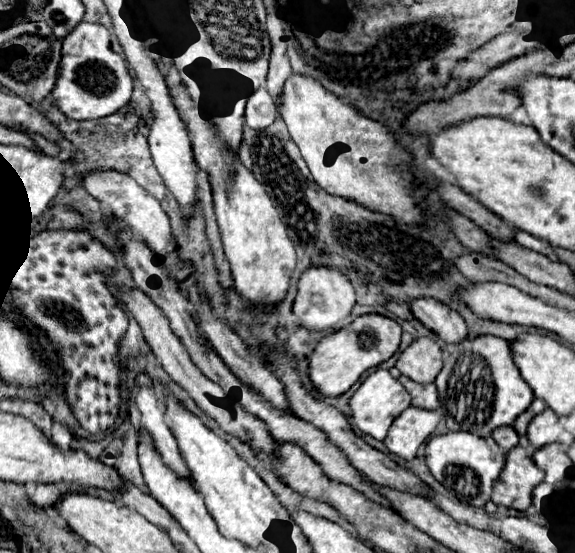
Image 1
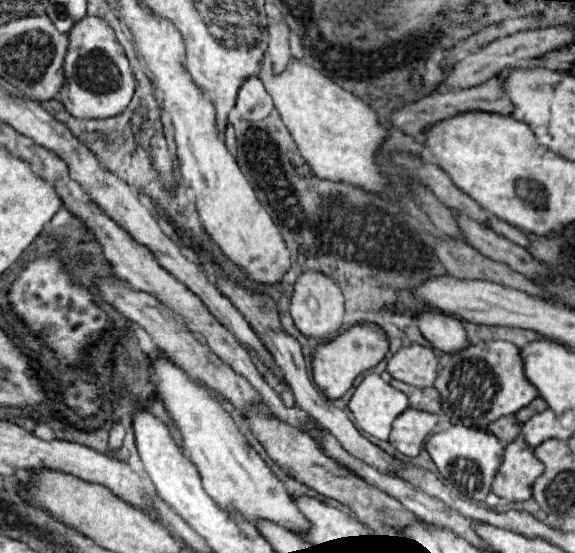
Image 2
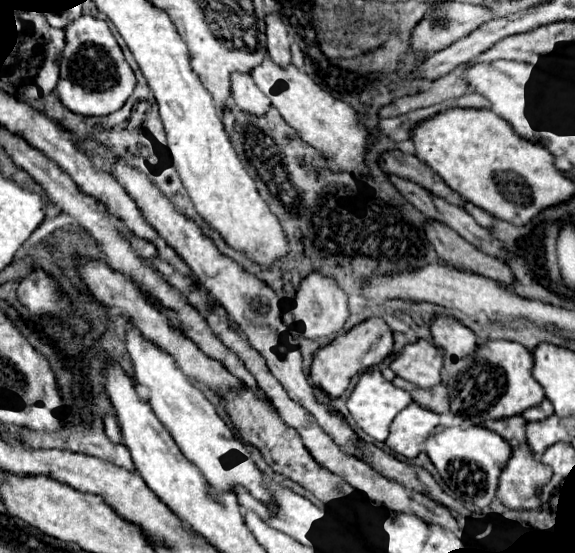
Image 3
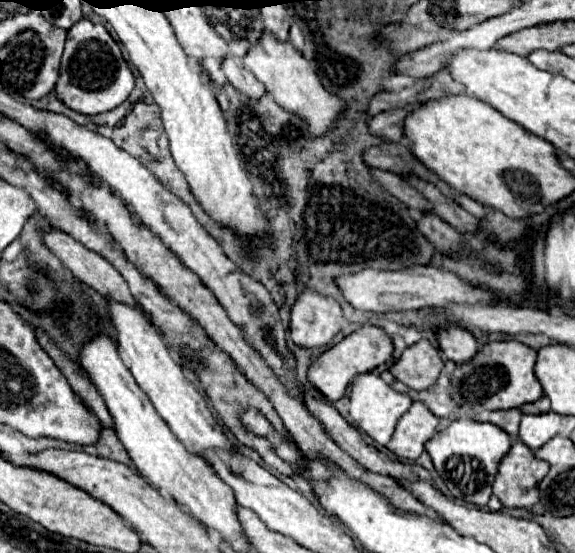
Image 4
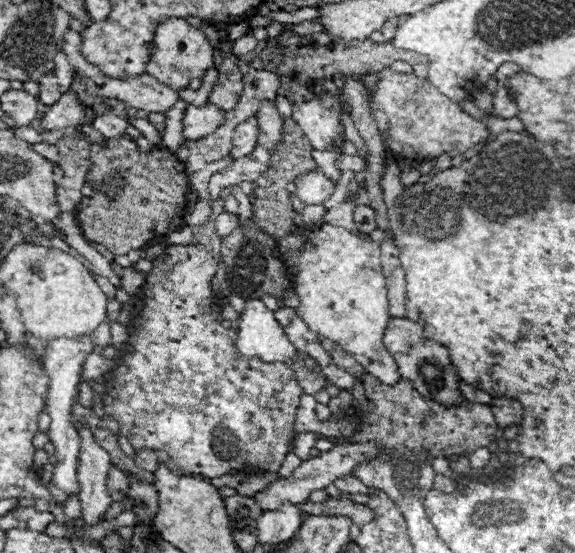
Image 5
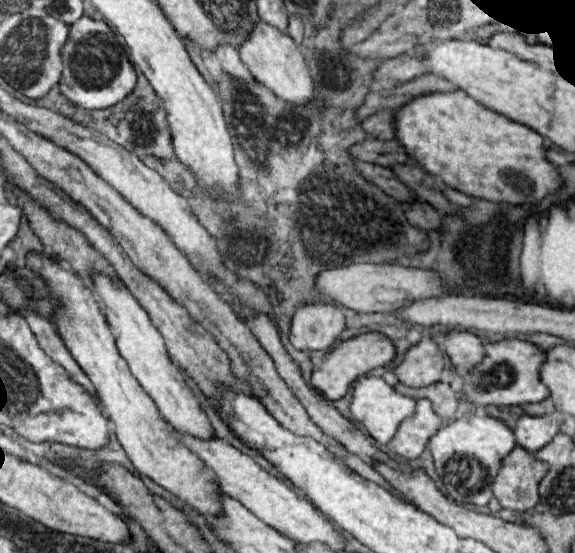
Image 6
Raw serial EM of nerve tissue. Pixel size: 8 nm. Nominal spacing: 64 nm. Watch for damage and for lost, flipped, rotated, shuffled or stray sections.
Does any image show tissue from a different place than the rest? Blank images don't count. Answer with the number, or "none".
5

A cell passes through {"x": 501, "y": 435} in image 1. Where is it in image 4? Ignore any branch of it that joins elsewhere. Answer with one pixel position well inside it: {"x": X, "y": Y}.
{"x": 510, "y": 420}

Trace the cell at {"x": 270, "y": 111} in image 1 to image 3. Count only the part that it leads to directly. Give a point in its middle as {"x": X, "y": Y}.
{"x": 249, "y": 99}

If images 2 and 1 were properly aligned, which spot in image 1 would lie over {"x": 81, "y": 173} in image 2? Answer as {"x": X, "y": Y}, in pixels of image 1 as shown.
{"x": 72, "y": 163}

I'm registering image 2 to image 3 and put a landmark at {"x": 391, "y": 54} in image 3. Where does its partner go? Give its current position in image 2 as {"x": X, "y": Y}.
{"x": 397, "y": 36}

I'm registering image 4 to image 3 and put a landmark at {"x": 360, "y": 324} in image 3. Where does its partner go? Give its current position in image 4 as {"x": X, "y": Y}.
{"x": 355, "y": 328}

